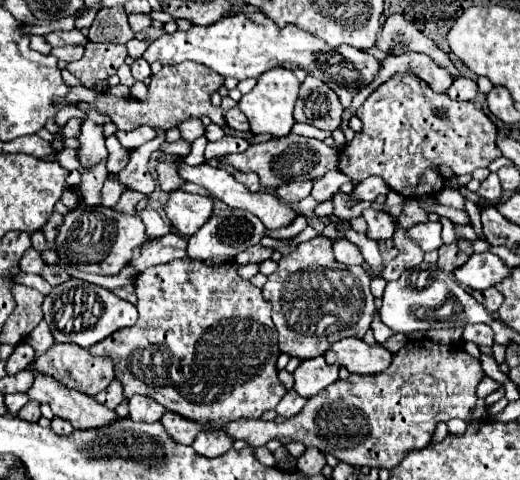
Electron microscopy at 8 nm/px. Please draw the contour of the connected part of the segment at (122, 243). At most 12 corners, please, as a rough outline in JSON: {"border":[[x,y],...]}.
{"border":[[82,202],[60,224],[62,266],[118,274],[146,240],[140,212]]}

